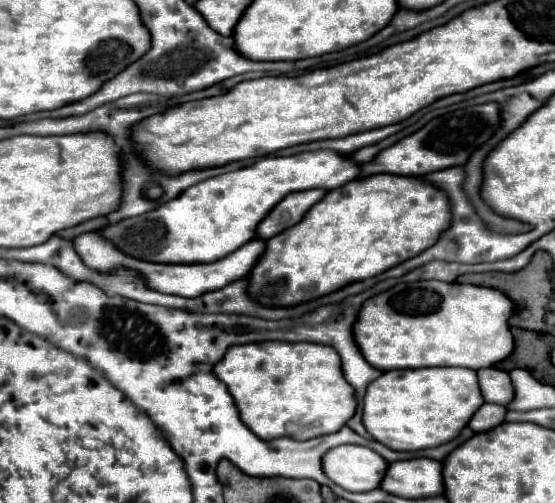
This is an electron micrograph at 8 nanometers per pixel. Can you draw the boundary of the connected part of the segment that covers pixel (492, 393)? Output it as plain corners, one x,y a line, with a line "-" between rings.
481,368
477,372
479,372
477,378
479,378
483,400
501,404
501,406
509,404
509,398
513,398
513,386
511,386
509,374
497,368

